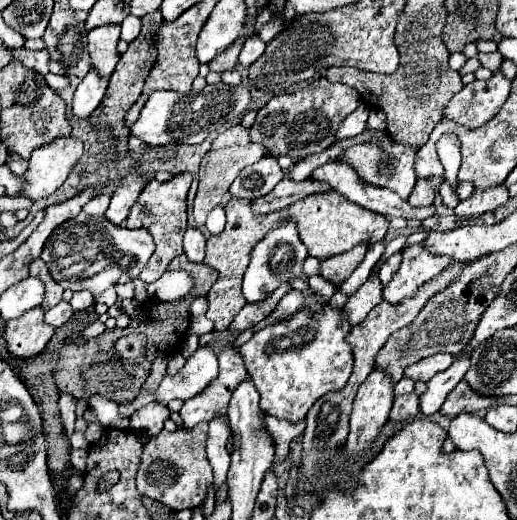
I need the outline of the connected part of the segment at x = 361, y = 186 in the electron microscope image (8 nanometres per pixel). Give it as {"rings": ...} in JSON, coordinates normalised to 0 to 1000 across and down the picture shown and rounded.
{"rings":[[[632,312],[632,315],[617,319],[617,323],[609,323],[609,327],[598,335],[598,342],[640,354],[656,373],[663,373],[663,377],[675,381],[679,388],[687,388],[687,392],[694,392],[694,396],[702,396],[702,400],[710,400],[710,404],[721,404],[721,408],[729,408],[729,412],[741,412],[741,415],[749,415],[749,419],[756,419],[756,415],[779,415],[779,419],[818,423],[818,419],[841,412],[841,396],[830,396],[830,400],[799,400],[791,388],[776,385],[764,369],[745,365],[745,362],[733,362],[733,358],[718,358],[718,354],[702,350],[702,346],[691,338],[691,331],[687,331],[675,315],[667,315],[667,312]]]}

